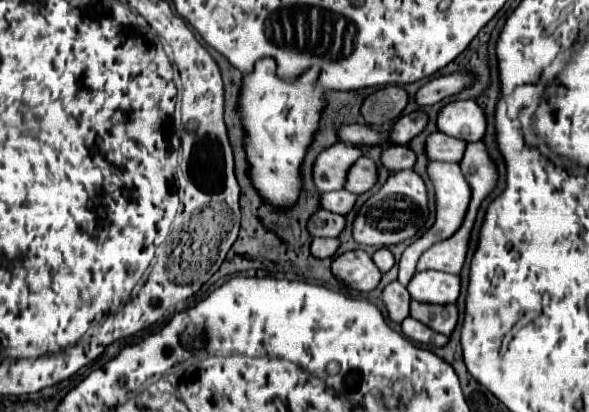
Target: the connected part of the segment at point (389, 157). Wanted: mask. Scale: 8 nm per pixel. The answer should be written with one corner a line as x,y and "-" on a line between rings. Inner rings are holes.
387,146
387,148
383,148
383,154
381,154
381,162
391,172
413,168
415,160
417,160
417,156
413,150
409,150
409,146

